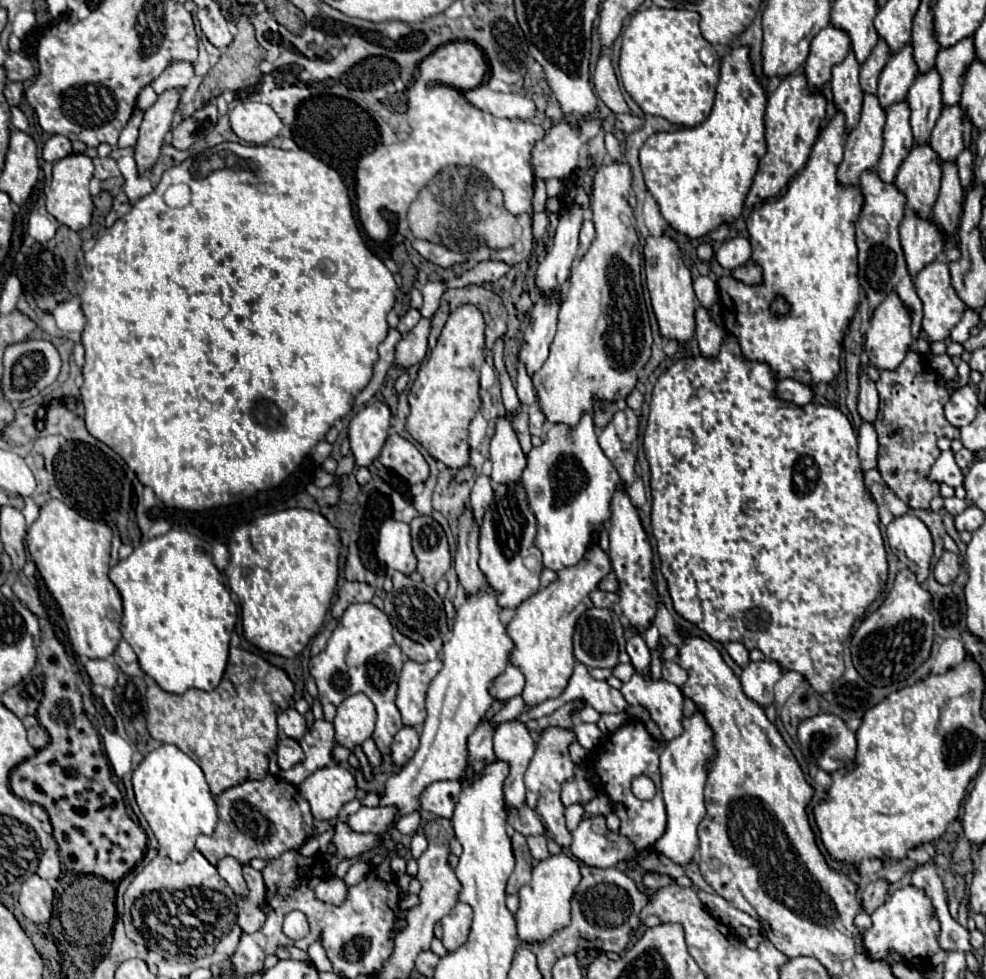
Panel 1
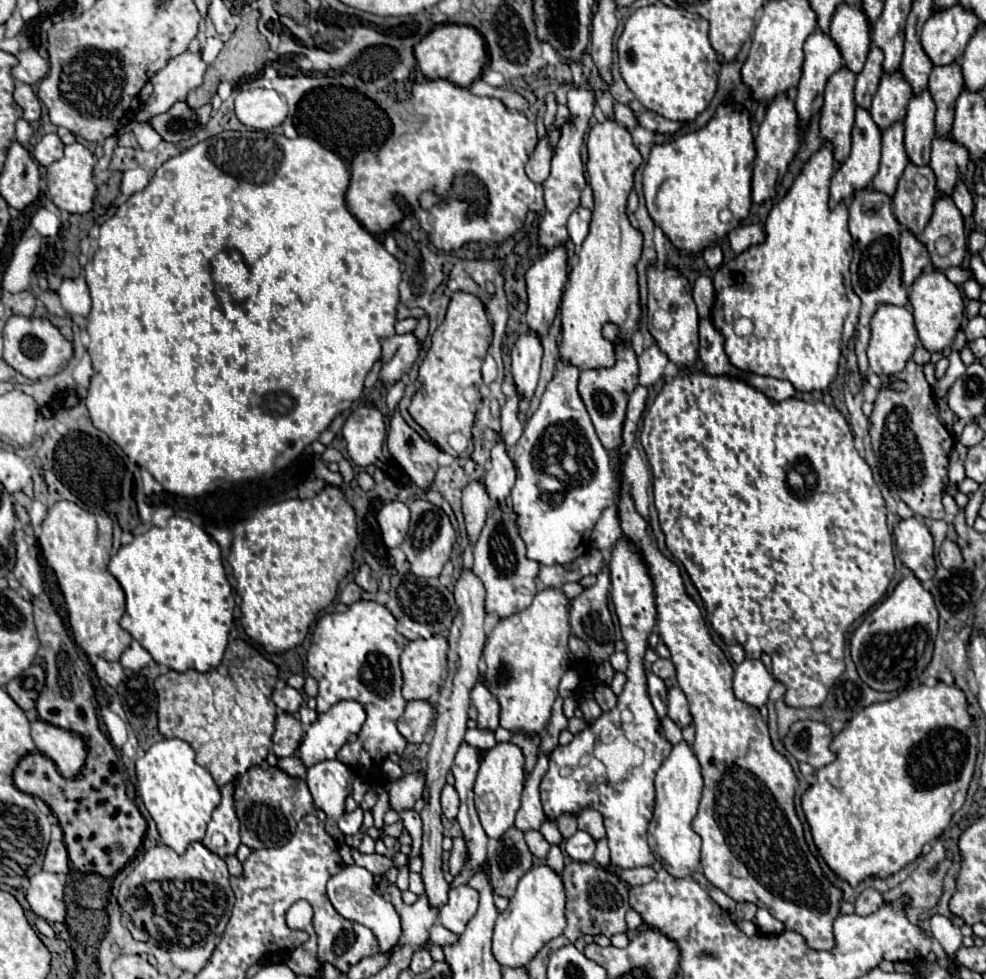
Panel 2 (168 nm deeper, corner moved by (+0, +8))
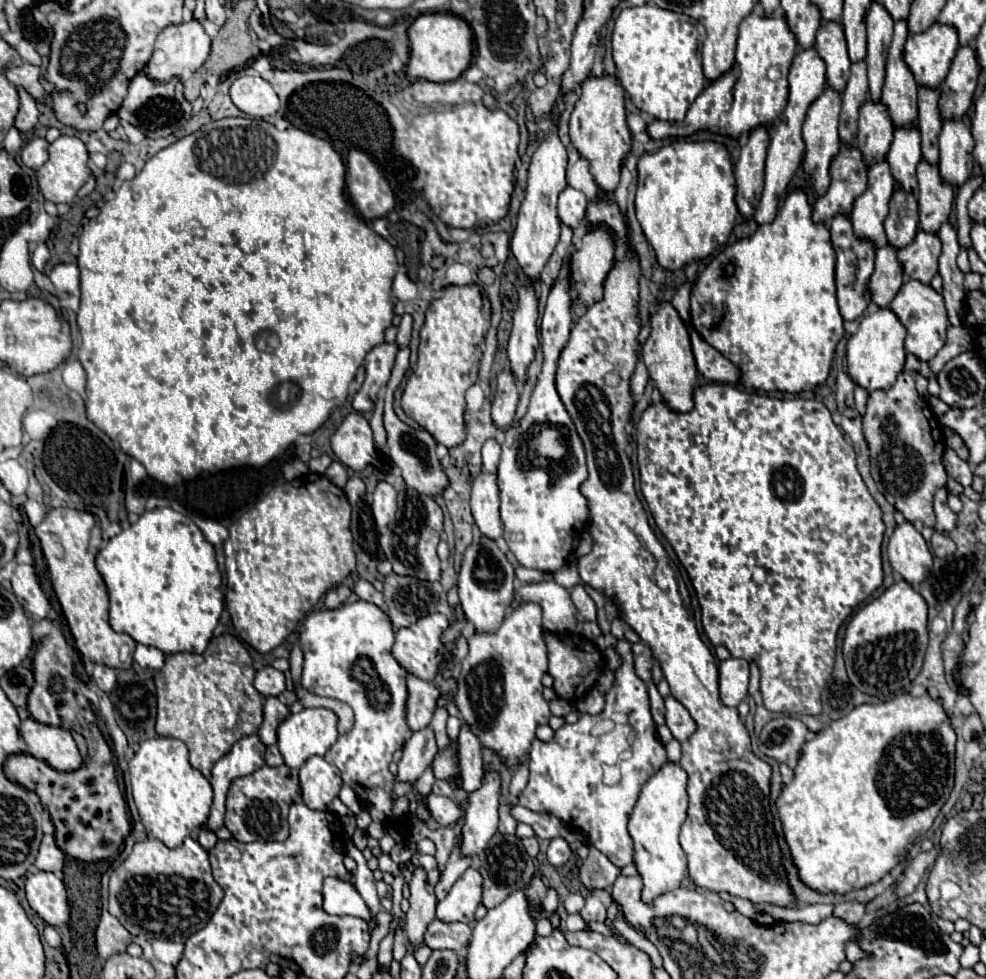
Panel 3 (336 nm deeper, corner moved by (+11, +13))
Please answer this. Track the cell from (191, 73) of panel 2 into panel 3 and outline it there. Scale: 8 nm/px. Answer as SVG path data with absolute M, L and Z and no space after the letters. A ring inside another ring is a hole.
M191 19L179 25L169 25L157 35L153 57L147 63L149 67L147 75L157 81L169 81L171 77L187 77L205 63L209 49L211 49L211 37L205 33L203 23L199 19Z

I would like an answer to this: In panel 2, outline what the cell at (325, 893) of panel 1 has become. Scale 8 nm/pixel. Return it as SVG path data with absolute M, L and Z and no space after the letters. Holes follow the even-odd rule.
M344 866L338 874L334 874L328 880L328 898L330 898L332 906L344 918L360 922L374 932L374 936L378 938L380 952L388 952L396 944L396 938L400 936L400 916L396 914L392 902L388 902L386 898L382 898L380 894L374 892L374 876L366 868Z

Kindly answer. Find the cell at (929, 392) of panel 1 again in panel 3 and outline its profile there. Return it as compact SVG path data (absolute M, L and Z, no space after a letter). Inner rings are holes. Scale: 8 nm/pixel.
M903 371L891 389L869 395L863 433L871 449L871 475L879 491L909 523L919 521L925 527L933 527L933 497L937 489L947 485L943 467L945 441L937 419L933 419L931 409L919 397L909 371Z

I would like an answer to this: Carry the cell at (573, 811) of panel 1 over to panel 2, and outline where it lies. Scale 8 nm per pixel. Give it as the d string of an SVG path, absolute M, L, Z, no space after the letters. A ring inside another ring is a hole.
M562 814L560 818L556 818L556 822L558 822L558 828L560 828L564 840L570 838L578 830L576 828L576 816L574 814Z

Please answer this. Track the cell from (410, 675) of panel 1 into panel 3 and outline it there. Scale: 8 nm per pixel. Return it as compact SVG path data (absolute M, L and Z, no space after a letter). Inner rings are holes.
M441 613L419 617L411 627L395 633L393 657L415 677L433 681L443 661L441 635L449 627L449 619Z

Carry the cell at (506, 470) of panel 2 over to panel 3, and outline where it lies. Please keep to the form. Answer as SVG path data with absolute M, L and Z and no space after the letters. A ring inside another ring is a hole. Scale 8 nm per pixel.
M483 471L479 477L473 479L473 491L469 503L475 525L479 527L481 535L497 541L503 535L503 523L499 517L497 477L493 473Z

